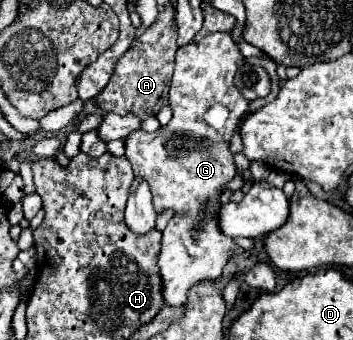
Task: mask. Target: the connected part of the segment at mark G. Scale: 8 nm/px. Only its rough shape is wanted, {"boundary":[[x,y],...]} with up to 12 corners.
{"boundary":[[231,34],[177,50],[173,118],[125,156],[175,216],[165,302],[221,278],[241,248],[219,226],[247,112]]}

